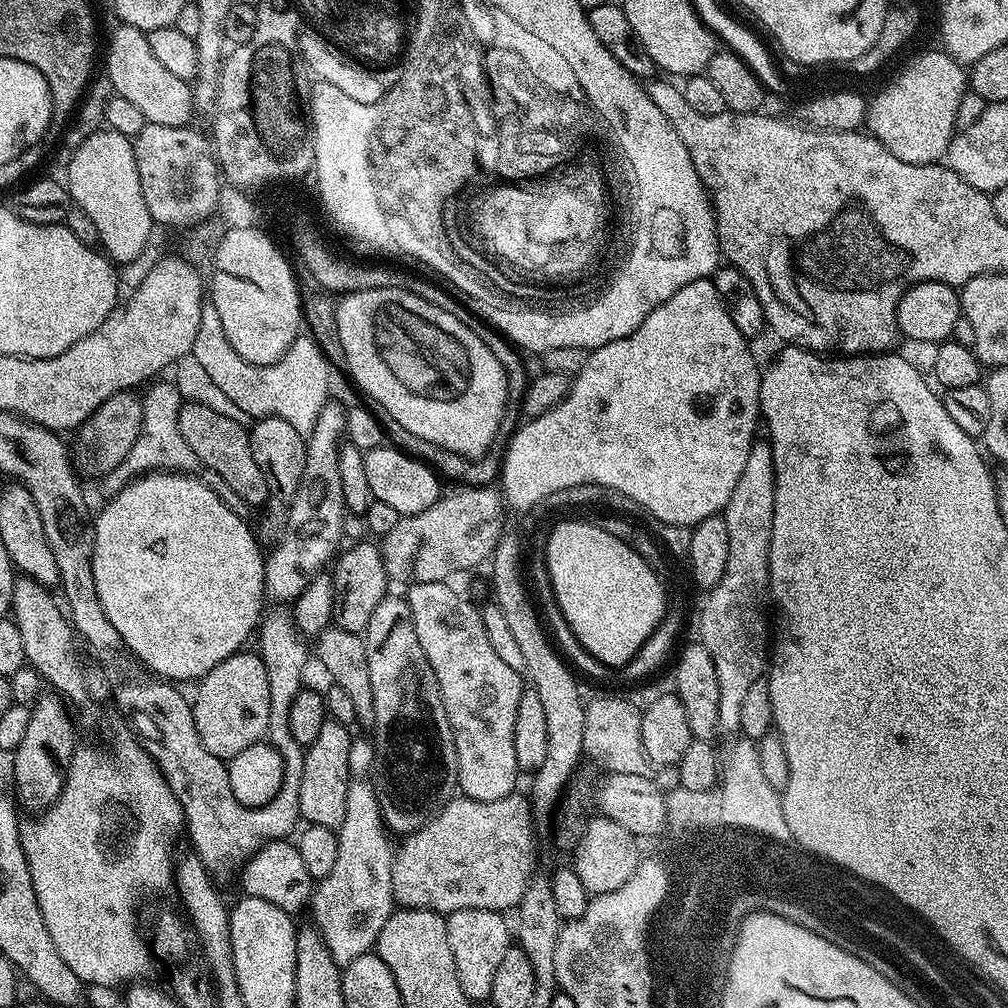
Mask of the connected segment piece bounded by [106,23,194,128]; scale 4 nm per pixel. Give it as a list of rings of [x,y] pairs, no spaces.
[[[117,23],[115,27],[112,37],[108,40],[108,69],[106,69],[113,93],[134,102],[134,106],[142,110],[145,121],[149,124],[179,128],[191,125],[192,116],[194,117],[192,84],[170,74],[170,70],[166,70],[166,66],[162,66],[162,62],[154,58],[147,32],[129,24]]]

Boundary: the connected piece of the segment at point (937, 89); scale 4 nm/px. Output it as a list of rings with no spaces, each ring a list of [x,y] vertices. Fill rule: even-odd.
[[[943,50],[924,52],[905,72],[896,76],[889,88],[871,97],[866,128],[894,158],[911,164],[943,161],[957,131],[958,102],[969,91],[968,72]]]

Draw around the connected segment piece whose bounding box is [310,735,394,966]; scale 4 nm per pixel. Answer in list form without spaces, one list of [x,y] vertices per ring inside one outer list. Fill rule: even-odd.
[[[357,735],[350,746],[350,768],[348,785],[346,786],[346,818],[342,818],[338,829],[338,858],[334,862],[334,870],[315,885],[310,901],[310,913],[316,921],[314,927],[319,932],[334,962],[338,965],[354,962],[354,958],[364,956],[376,947],[376,939],[386,926],[386,918],[394,911],[392,898],[392,857],[394,844],[391,844],[390,833],[384,827],[384,819],[378,806],[378,798],[374,790],[374,774],[376,773],[376,745],[367,735]]]

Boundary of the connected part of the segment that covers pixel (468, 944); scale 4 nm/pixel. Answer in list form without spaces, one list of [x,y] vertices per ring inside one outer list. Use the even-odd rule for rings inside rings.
[[[458,910],[447,913],[446,916],[446,938],[450,941],[450,954],[454,954],[454,966],[458,970],[458,982],[462,982],[462,990],[468,995],[469,1001],[487,1001],[492,994],[494,986],[494,973],[498,970],[502,957],[510,946],[510,924],[504,921],[505,917],[498,912],[490,910]]]

